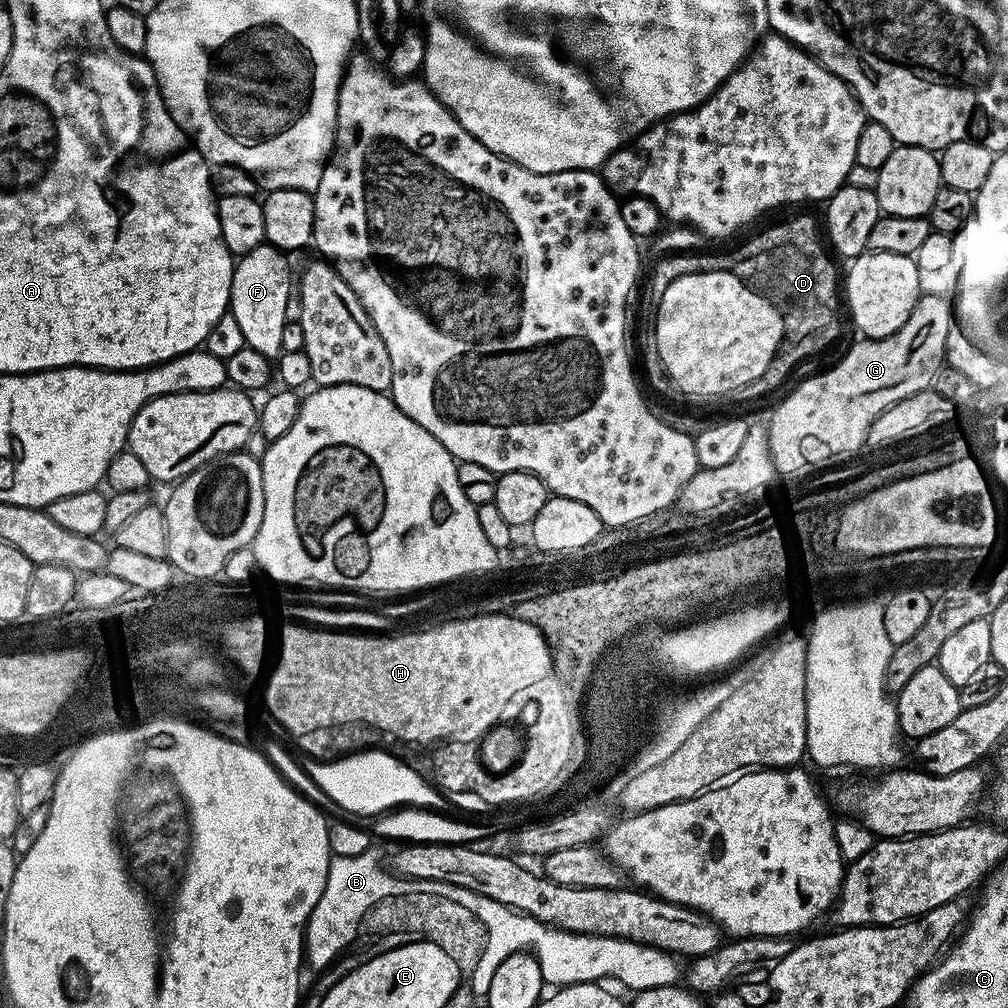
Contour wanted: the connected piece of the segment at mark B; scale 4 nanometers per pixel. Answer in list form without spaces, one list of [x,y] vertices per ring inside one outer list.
[[[370,847],[362,855],[345,858],[332,856],[329,859],[326,886],[323,887],[322,896],[311,911],[305,928],[306,960],[316,972],[327,969],[336,962],[341,952],[350,948],[348,946],[355,940],[357,932],[360,932],[366,912],[386,897],[434,894],[448,898],[452,904],[467,907],[470,912],[478,910],[480,904],[487,900],[485,895],[476,894],[453,883],[437,882],[433,879],[414,880],[392,873],[387,867],[382,868],[382,852],[378,848]]]

